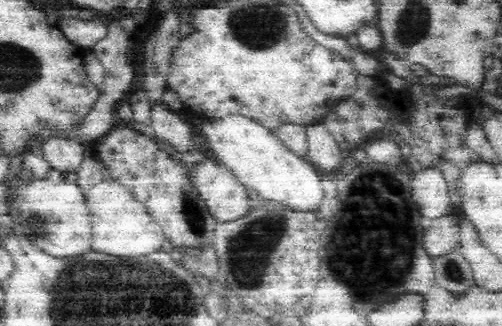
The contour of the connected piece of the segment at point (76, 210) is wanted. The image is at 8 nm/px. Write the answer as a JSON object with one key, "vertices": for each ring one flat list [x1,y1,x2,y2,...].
{"vertices":[[54,169,43,178,36,177,26,187,17,209,16,220,22,229,22,235,43,254,64,259,90,251,92,223,84,193,80,191,80,186,66,182,63,175]]}

